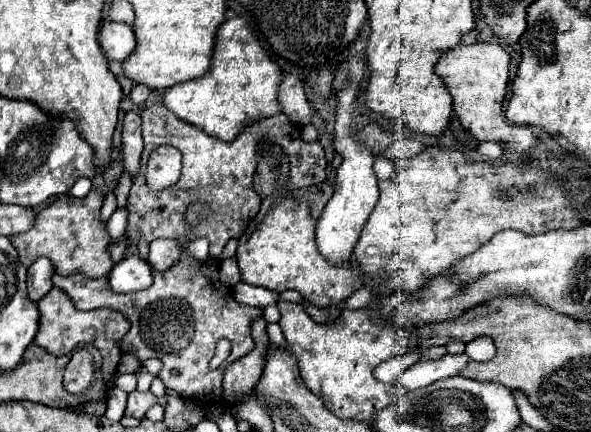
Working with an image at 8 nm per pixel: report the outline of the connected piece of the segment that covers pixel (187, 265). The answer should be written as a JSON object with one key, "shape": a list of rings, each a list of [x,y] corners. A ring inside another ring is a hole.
{"shape":[[[182,246],[180,260],[172,268],[152,270],[152,272],[154,272],[154,282],[150,288],[140,292],[128,292],[128,294],[108,294],[108,286],[104,286],[104,278],[92,280],[92,278],[84,278],[84,274],[72,274],[72,276],[54,274],[52,282],[54,286],[62,288],[80,310],[108,308],[108,310],[122,312],[130,322],[130,338],[122,338],[122,350],[134,354],[140,362],[144,362],[146,358],[162,360],[162,370],[158,378],[162,378],[166,388],[172,388],[174,392],[186,396],[200,394],[204,402],[218,404],[226,366],[230,366],[234,360],[254,350],[250,324],[256,316],[262,314],[262,310],[246,304],[238,304],[236,300],[234,304],[228,304],[228,296],[232,296],[232,288],[220,284],[218,290],[208,266],[192,258],[186,246]],[[220,338],[232,342],[232,352],[220,368],[210,370],[208,364],[210,358],[214,356],[214,348]],[[174,368],[180,372],[178,376],[172,374]]]}

